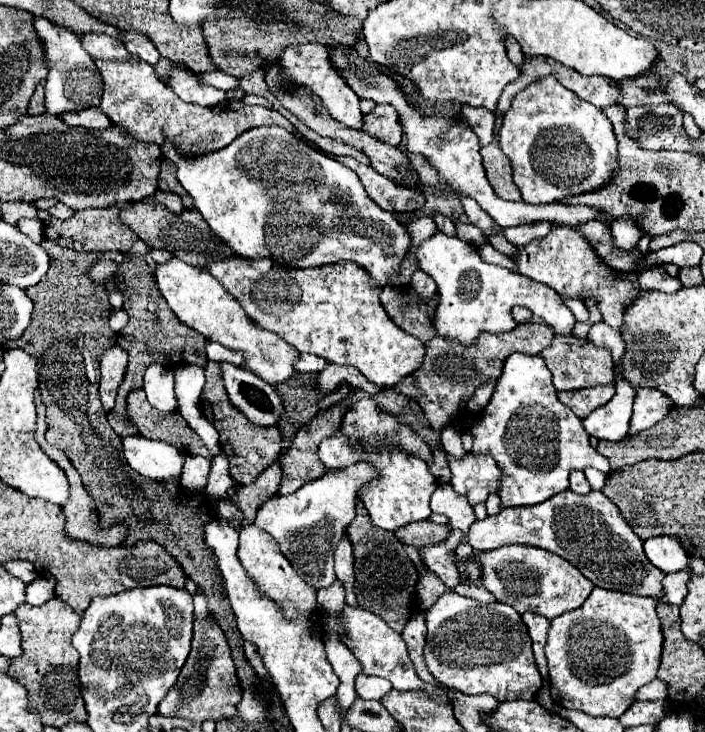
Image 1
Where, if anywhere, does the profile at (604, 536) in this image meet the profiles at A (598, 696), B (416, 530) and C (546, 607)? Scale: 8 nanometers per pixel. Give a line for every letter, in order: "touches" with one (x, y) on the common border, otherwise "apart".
A: touches (625, 592)
B: touches (436, 542)
C: touches (545, 550)

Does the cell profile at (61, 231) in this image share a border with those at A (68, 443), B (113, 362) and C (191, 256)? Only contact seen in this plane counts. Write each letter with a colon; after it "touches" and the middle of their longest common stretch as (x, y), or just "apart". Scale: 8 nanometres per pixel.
A: touches (70, 248)
B: apart
C: touches (123, 223)

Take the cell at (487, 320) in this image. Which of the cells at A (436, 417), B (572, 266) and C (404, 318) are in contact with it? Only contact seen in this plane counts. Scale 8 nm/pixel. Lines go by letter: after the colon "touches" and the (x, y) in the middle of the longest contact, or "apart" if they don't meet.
A: touches (478, 338)
B: touches (539, 282)
C: touches (432, 316)

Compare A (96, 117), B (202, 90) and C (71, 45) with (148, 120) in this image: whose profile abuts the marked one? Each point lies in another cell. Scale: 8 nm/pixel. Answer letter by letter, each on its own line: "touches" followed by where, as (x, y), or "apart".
A: touches (105, 115)
B: touches (192, 102)
C: touches (101, 79)

